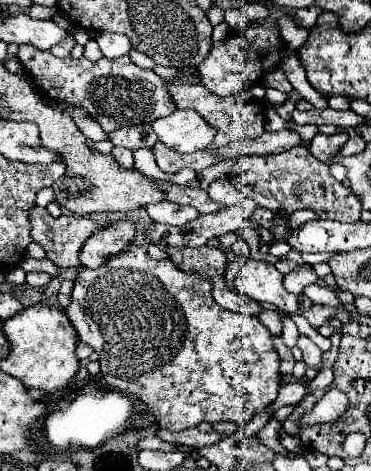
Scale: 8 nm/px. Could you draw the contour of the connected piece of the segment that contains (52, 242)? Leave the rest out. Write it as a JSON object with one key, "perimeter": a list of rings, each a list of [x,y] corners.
{"perimeter":[[[31,209],[31,237],[45,247],[47,259],[57,267],[69,269],[79,267],[79,249],[83,243],[103,227],[93,223],[89,217],[77,217],[63,213],[61,217],[51,217],[47,209]]]}

